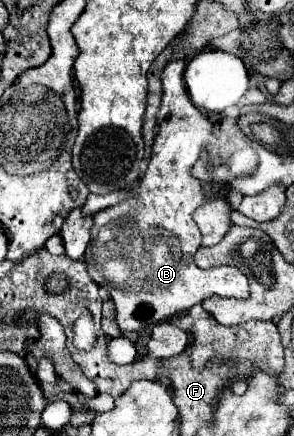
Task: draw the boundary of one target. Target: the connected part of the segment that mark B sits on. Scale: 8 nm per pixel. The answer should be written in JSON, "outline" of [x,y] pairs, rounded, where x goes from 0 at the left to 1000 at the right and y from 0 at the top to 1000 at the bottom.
{"outline":[[[585,135],[551,163],[551,245],[537,259],[537,305],[517,333],[517,360],[490,406],[469,415],[469,438],[449,443],[429,461],[347,479],[320,493],[320,516],[306,525],[306,562],[293,571],[293,608],[306,635],[367,663],[374,686],[395,709],[395,741],[415,759],[483,759],[524,736],[585,727],[605,713],[633,713],[667,695],[721,677],[837,686],[850,681],[837,631],[799,610],[762,606],[724,617],[680,617],[660,603],[660,580],[680,562],[680,525],[667,521],[653,489],[701,461],[694,438],[673,411],[646,401],[653,378],[721,323],[721,282],[701,264],[646,232],[633,190],[626,190],[633,135]]]}

